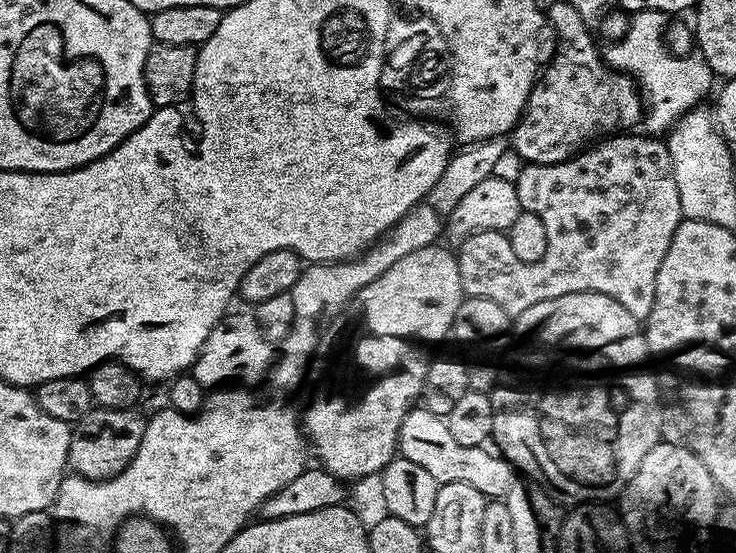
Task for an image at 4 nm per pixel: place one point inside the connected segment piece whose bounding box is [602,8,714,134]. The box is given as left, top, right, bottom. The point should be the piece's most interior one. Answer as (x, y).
(672, 85)

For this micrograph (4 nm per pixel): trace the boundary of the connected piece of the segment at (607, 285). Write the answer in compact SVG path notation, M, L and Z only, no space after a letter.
M636 134L609 135L557 164L525 163L524 169L514 176L514 183L521 209L538 214L546 225L546 254L542 254L538 262L522 262L514 258L514 250L510 250L505 233L478 232L468 236L459 245L456 257L465 296L490 298L490 302L498 302L498 306L506 310L508 317L515 318L530 310L530 306L538 306L538 302L550 298L597 292L626 306L636 320L647 321L654 306L658 266L662 266L666 250L670 250L682 213L678 182L674 182L674 166L670 162L667 143L652 134L632 135Z

